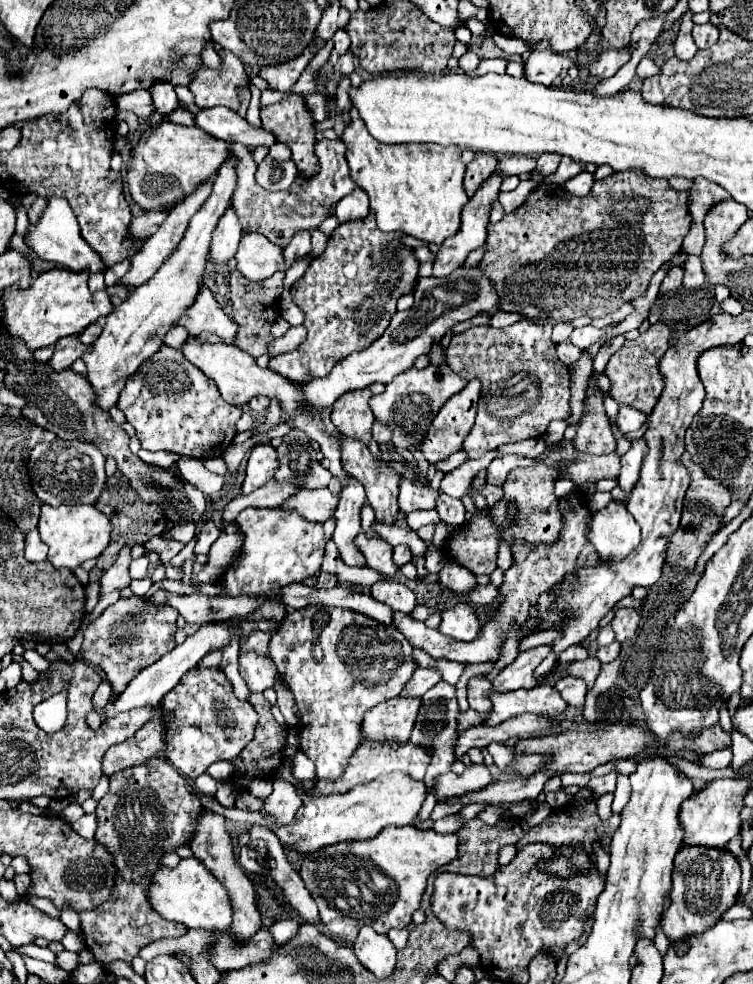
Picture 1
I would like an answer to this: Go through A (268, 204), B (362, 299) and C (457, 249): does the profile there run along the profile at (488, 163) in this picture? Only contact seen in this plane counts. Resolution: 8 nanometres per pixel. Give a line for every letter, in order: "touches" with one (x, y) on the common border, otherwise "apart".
A: apart
B: apart
C: touches (481, 184)

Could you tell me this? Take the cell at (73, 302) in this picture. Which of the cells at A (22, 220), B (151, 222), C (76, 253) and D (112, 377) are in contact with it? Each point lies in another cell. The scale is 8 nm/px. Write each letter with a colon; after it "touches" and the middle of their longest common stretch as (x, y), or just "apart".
A: apart
B: apart
C: touches (71, 269)
D: touches (110, 313)

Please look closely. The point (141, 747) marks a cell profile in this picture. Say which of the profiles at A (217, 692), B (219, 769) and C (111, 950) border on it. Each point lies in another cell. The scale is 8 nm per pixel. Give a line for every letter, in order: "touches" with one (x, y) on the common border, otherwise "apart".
A: touches (164, 735)
B: apart
C: touches (137, 764)

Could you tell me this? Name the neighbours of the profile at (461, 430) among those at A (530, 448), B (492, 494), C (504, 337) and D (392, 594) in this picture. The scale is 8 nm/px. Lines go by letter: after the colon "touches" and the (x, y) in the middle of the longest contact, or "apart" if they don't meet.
A: apart
B: apart
C: touches (476, 407)
D: apart

